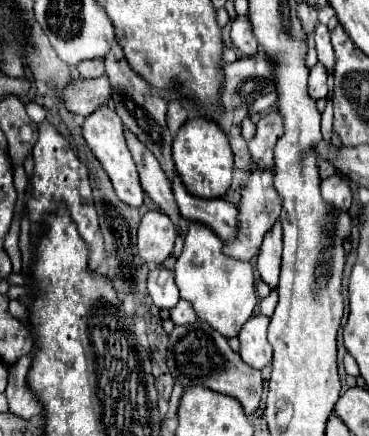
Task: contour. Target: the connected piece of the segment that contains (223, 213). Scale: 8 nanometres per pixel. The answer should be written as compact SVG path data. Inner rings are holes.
M180 178L174 180L174 198L186 220L206 222L222 240L232 242L232 238L236 238L236 204L224 198L196 198L184 190Z

